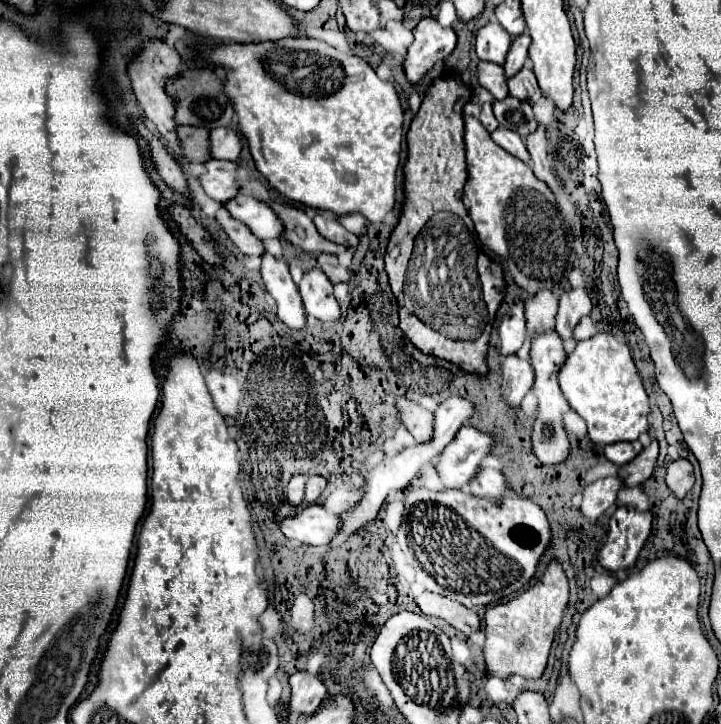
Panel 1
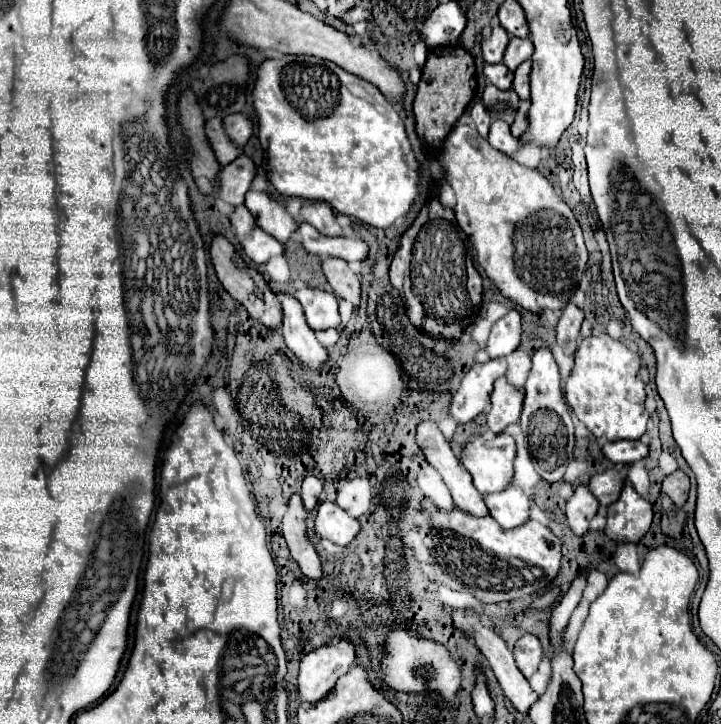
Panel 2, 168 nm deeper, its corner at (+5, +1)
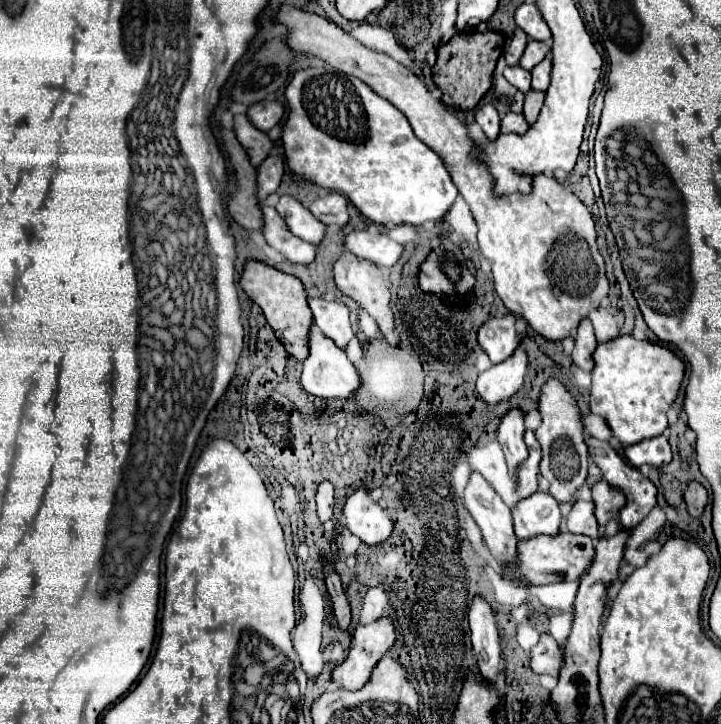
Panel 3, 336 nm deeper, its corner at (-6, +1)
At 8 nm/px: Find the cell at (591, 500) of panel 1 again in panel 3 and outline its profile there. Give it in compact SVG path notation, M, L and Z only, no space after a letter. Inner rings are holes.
M577 501L567 517L567 525L569 525L571 533L597 539L599 531L597 531L597 519L595 519L595 503L593 501Z

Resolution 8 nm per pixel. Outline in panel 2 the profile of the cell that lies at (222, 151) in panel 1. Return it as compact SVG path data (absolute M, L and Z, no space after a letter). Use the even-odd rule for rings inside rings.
M234 113L230 117L224 117L224 127L226 127L226 133L234 139L234 143L238 143L240 147L246 145L246 141L252 137L254 133L254 125L252 125L252 119L244 113Z

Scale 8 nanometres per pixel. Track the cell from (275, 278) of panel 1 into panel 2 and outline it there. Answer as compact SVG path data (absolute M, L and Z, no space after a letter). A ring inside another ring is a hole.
M282 295L282 309L284 309L282 335L288 349L298 357L302 371L306 373L322 371L322 367L328 361L328 351L320 345L314 331L306 325L306 317L302 313L300 303L290 295Z

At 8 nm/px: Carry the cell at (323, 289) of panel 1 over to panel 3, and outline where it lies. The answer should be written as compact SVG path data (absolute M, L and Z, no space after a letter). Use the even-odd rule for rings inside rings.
M309 299L309 307L313 311L315 325L335 341L335 345L345 347L349 339L355 335L349 323L349 307L341 301L327 299Z

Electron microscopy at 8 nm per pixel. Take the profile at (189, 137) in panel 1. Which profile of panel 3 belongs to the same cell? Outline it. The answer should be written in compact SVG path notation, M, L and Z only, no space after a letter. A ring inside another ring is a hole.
M235 115L235 135L243 145L243 149L247 151L247 157L253 167L257 167L273 147L269 137L259 129L255 129L245 115Z

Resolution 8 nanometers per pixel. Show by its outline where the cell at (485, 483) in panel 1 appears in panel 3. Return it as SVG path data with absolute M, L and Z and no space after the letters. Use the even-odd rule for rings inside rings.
M533 493L521 499L513 509L513 527L519 539L533 535L555 535L559 531L561 511L549 493Z

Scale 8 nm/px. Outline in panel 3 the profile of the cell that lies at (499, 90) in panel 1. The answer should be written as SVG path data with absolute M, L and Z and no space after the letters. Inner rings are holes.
M515 65L515 67L505 67L503 75L507 77L507 81L509 81L511 85L515 85L515 87L517 87L519 91L523 91L523 93L527 93L527 91L531 89L531 73L525 71L525 69L521 69L519 65Z

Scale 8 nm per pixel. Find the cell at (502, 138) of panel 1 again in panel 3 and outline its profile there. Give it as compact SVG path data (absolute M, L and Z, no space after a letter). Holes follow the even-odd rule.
M507 113L501 119L501 133L517 133L523 135L529 129L529 125L525 123L523 115L515 115L515 113Z

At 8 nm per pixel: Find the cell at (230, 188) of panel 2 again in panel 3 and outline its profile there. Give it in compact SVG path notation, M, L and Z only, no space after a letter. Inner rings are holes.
M269 155L259 167L257 167L257 201L263 203L267 195L275 193L281 177L285 173L283 159L279 155Z

